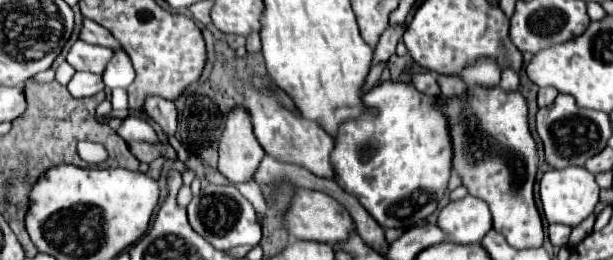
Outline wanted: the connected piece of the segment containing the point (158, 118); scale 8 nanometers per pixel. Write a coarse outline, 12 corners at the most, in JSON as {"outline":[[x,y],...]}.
{"outline":[[148,97],[144,111],[166,137],[176,133],[178,113],[172,101]]}

